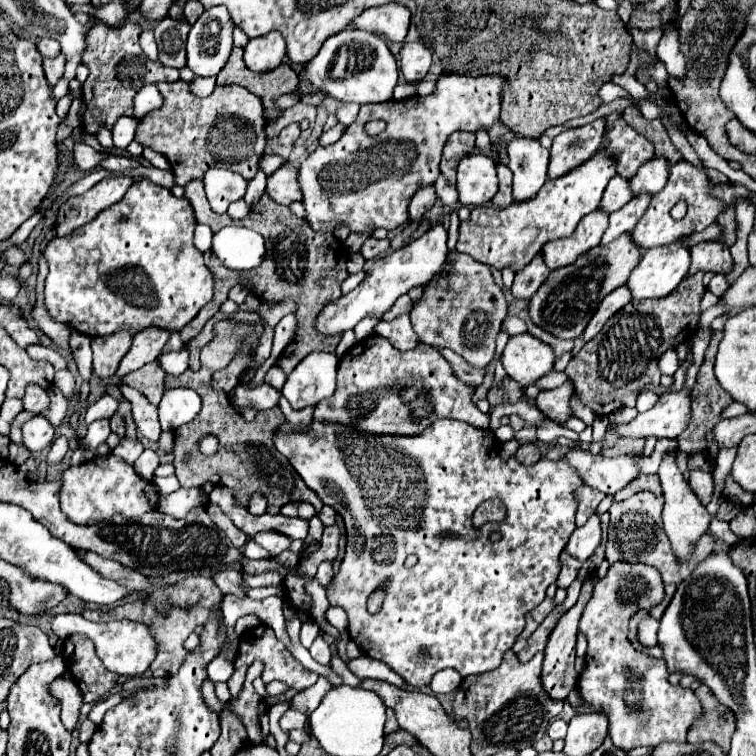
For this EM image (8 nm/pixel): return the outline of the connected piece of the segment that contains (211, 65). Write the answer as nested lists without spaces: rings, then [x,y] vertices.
[[[223,5],[205,9],[193,23],[187,39],[187,65],[199,75],[217,75],[233,47],[233,19]]]

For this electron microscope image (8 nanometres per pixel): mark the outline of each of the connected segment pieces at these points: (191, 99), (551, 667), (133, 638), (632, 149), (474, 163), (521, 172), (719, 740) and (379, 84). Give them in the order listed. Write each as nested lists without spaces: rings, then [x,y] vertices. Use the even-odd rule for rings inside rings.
[[[187,81],[157,83],[163,107],[147,113],[135,133],[143,147],[163,153],[175,173],[177,185],[201,179],[207,169],[221,167],[241,173],[247,181],[255,177],[257,163],[265,149],[265,117],[261,117],[261,99],[239,85],[217,85],[209,97],[197,97]]]
[[[587,579],[581,587],[581,595],[579,595],[579,601],[559,619],[557,627],[553,629],[549,641],[547,641],[547,647],[545,647],[545,661],[543,661],[543,671],[541,671],[541,681],[543,681],[543,687],[545,691],[549,693],[549,697],[553,699],[567,699],[569,691],[575,687],[577,679],[579,679],[579,673],[573,669],[573,661],[575,661],[575,637],[577,637],[577,629],[579,629],[579,619],[581,619],[581,613],[593,593],[593,587],[595,587],[595,579]]]
[[[63,613],[63,615],[55,615],[53,631],[61,639],[65,639],[69,635],[75,635],[75,633],[87,635],[95,643],[97,655],[103,661],[103,665],[109,671],[125,675],[125,677],[143,675],[143,671],[149,669],[149,665],[153,663],[155,653],[157,653],[157,641],[153,639],[153,633],[151,633],[149,625],[137,623],[137,621],[129,621],[129,619],[109,621],[109,623],[93,623],[93,621],[87,621],[85,617],[77,615],[77,613]]]
[[[615,121],[613,129],[607,131],[607,149],[619,157],[617,173],[631,179],[637,169],[653,157],[653,143],[639,135],[625,121]]]
[[[471,153],[457,165],[457,191],[461,205],[483,205],[497,193],[495,161],[483,153]]]
[[[519,137],[507,147],[509,169],[513,171],[513,199],[525,201],[537,195],[547,181],[549,149],[541,147],[537,139]]]
[[[705,685],[697,687],[697,697],[703,705],[703,717],[693,723],[693,727],[687,733],[687,743],[701,743],[701,741],[713,741],[717,743],[723,753],[729,753],[729,741],[735,727],[735,717],[729,713]]]
[[[347,27],[341,33],[331,35],[323,43],[321,51],[307,63],[305,81],[297,85],[297,93],[313,95],[317,91],[323,91],[339,101],[365,105],[365,103],[383,103],[393,99],[395,85],[397,85],[397,63],[385,39],[369,31]],[[341,63],[349,63],[345,67],[345,73],[341,73]]]

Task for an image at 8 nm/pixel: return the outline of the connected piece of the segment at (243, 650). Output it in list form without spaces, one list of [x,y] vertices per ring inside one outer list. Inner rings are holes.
[[[259,625],[259,627],[249,629],[247,633],[241,635],[241,645],[239,645],[239,653],[237,653],[237,659],[235,659],[235,675],[229,679],[229,689],[231,689],[233,697],[241,691],[243,675],[247,673],[247,667],[255,659],[261,659],[265,663],[265,669],[263,669],[263,675],[261,675],[263,681],[277,679],[277,681],[283,681],[285,685],[289,685],[295,691],[303,691],[303,689],[311,687],[317,681],[317,673],[303,669],[303,665],[289,653],[289,649],[275,637],[275,633],[273,633],[273,629],[269,625]]]

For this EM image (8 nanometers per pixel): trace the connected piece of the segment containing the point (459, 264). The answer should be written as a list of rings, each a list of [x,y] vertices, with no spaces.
[[[449,251],[445,267],[429,285],[423,287],[423,297],[413,303],[411,323],[421,343],[433,347],[449,347],[465,357],[475,367],[485,367],[495,357],[495,339],[507,317],[507,299],[495,283],[489,265],[473,261],[473,257]]]

